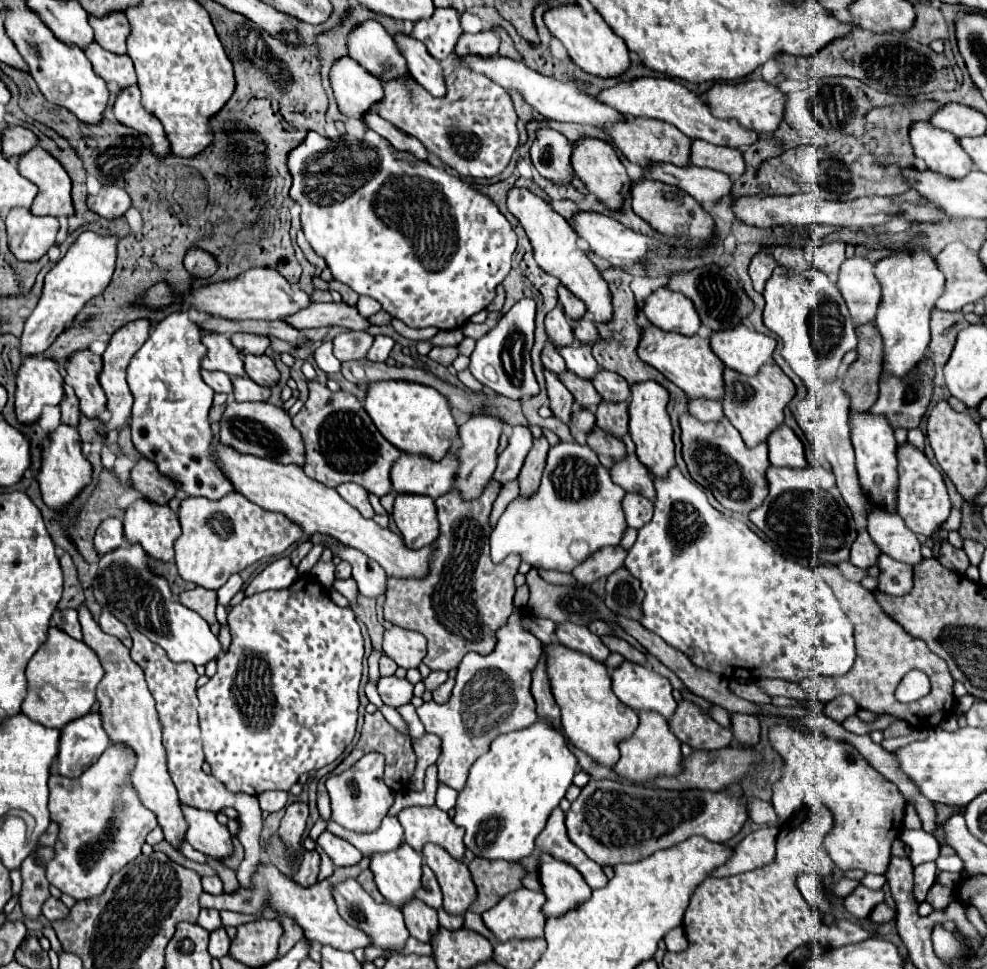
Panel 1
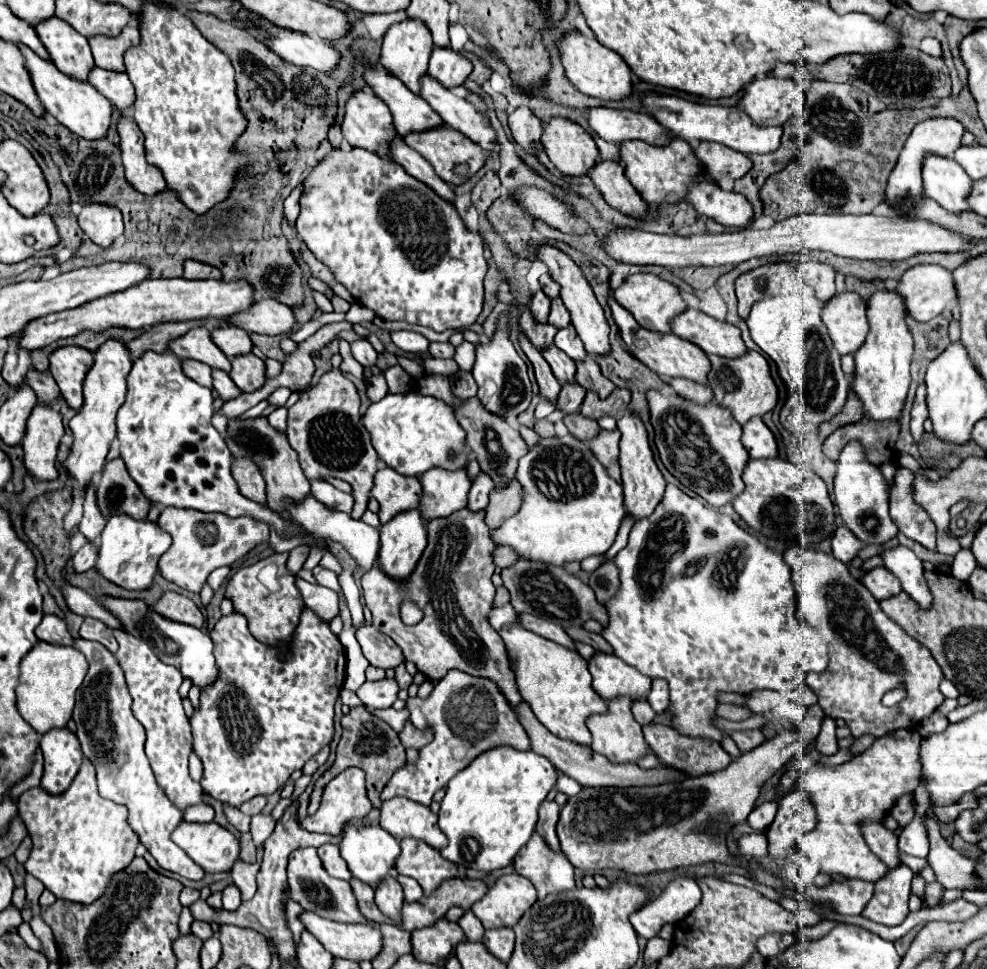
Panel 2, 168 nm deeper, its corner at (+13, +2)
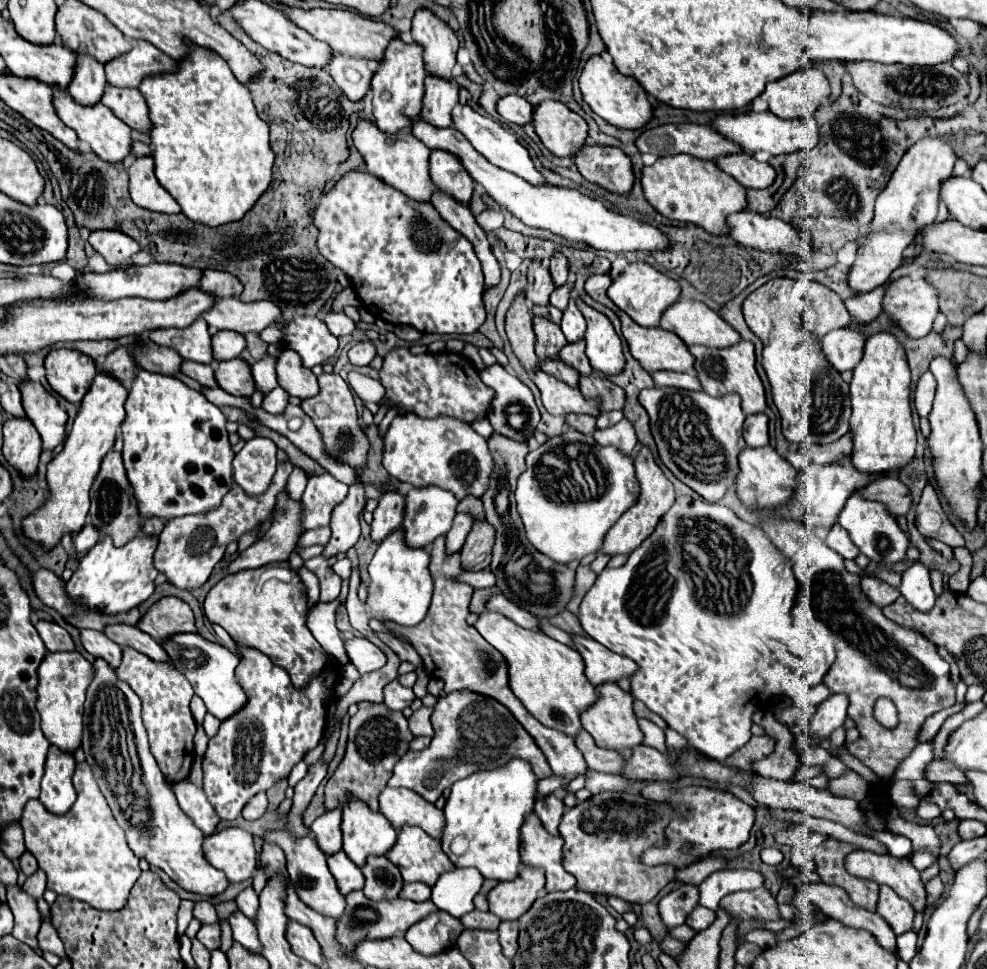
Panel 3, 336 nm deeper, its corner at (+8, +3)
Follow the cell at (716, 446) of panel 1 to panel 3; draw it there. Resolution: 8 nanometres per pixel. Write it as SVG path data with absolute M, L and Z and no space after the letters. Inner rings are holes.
M647 388L637 400L647 410L661 462L707 502L719 502L737 476L737 452L745 446L745 414L737 394L709 396L679 388Z

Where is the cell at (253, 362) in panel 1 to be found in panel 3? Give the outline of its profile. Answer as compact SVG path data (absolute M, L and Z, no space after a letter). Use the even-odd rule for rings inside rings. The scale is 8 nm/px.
M241 358L217 364L215 380L217 380L221 390L225 390L225 392L229 392L233 396L251 396L255 392L253 390L251 368Z

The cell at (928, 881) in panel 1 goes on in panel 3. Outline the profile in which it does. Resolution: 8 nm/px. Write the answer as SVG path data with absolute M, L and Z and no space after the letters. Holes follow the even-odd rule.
M881 886L877 912L889 922L889 926L897 936L913 928L913 916L915 916L913 906L907 900L899 898L889 886Z

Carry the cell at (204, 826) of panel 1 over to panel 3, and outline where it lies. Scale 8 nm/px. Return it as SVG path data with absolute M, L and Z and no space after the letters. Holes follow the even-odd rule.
M225 828L203 842L205 858L223 870L231 882L245 882L253 878L257 868L257 852L253 836L241 828Z

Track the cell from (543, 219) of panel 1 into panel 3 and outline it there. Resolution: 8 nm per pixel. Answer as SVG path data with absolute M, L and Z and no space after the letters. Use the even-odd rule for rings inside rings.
M577 298L577 306L581 308L585 320L587 320L587 332L585 332L585 354L593 366L593 370L615 376L623 372L625 368L625 356L619 336L615 334L611 322L601 312L589 308L581 298Z

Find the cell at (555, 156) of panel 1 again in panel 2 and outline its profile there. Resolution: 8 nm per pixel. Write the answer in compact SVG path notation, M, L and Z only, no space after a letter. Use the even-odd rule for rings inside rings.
M518 107L514 111L510 111L508 115L508 125L512 129L512 137L514 141L518 141L518 145L526 151L526 153L532 153L534 149L542 149L542 131L544 131L544 125L542 121L530 113L530 109L526 107Z

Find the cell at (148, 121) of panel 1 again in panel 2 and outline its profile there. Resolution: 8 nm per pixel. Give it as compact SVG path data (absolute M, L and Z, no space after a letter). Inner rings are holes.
M122 113L116 129L120 135L122 161L124 161L128 181L132 181L132 185L144 195L152 195L152 193L158 193L160 189L164 189L166 181L164 181L160 169L156 169L156 165L150 165L146 161L144 135L140 133L134 117Z

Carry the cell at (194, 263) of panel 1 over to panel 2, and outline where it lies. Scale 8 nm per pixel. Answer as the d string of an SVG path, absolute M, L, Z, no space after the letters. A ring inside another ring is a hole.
M194 259L184 261L184 277L186 279L220 279L220 271L214 265L206 265Z

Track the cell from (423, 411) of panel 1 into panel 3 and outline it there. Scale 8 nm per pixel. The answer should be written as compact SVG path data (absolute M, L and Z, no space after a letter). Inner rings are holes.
M405 414L395 416L385 434L383 468L399 482L415 488L439 486L453 492L457 500L463 500L465 496L481 498L487 492L489 478L493 474L493 458L489 454L487 440L469 424L447 420L447 416L437 420L421 420L419 416Z

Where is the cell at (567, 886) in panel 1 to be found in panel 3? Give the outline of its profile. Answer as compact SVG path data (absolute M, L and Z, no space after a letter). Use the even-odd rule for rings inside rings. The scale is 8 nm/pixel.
M529 814L525 818L525 824L521 826L521 862L525 866L543 868L547 874L547 892L551 890L569 890L577 882L575 878L565 872L561 864L561 852L563 852L563 840L561 836L551 836L537 814Z

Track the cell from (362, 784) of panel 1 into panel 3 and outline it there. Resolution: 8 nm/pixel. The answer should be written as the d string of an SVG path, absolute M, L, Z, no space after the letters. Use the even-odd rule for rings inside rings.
M339 808L325 812L325 816L317 818L311 826L315 842L325 852L325 856L331 856L341 850L341 828L339 826L341 826L341 810Z

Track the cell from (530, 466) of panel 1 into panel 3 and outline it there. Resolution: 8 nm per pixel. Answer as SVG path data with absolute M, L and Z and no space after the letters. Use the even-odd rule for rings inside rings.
M473 524L473 530L467 536L465 546L461 548L461 568L465 570L483 570L489 566L493 548L493 526L491 524Z

